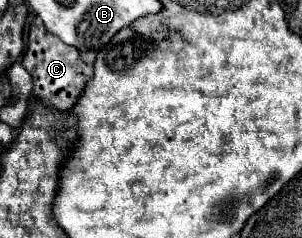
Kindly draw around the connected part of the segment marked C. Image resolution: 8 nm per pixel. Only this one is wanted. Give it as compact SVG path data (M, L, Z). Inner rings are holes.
M37 18L31 28L29 28L29 42L27 42L27 52L21 60L23 68L31 74L33 78L33 96L53 108L53 110L63 110L67 112L79 98L81 90L85 88L85 84L91 80L93 76L93 66L85 66L81 62L79 52L73 46L67 46L63 40L55 38L55 34L49 34L41 22L41 18Z

